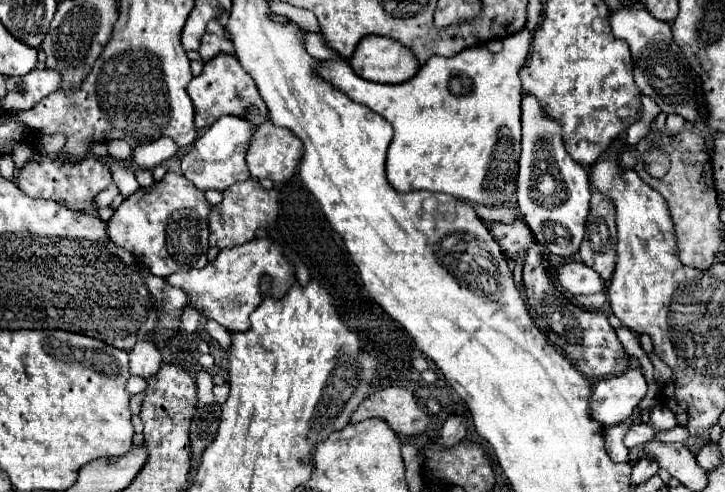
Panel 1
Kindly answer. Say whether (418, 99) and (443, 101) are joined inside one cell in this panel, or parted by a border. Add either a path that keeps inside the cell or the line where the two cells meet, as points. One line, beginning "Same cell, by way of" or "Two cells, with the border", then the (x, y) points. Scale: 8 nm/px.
Same cell, by way of (431, 98)

